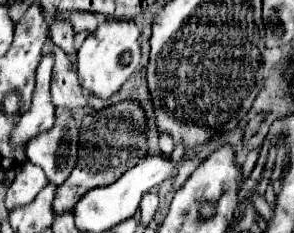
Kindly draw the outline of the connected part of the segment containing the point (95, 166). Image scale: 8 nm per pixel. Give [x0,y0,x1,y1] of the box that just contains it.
[54,100,148,212]

